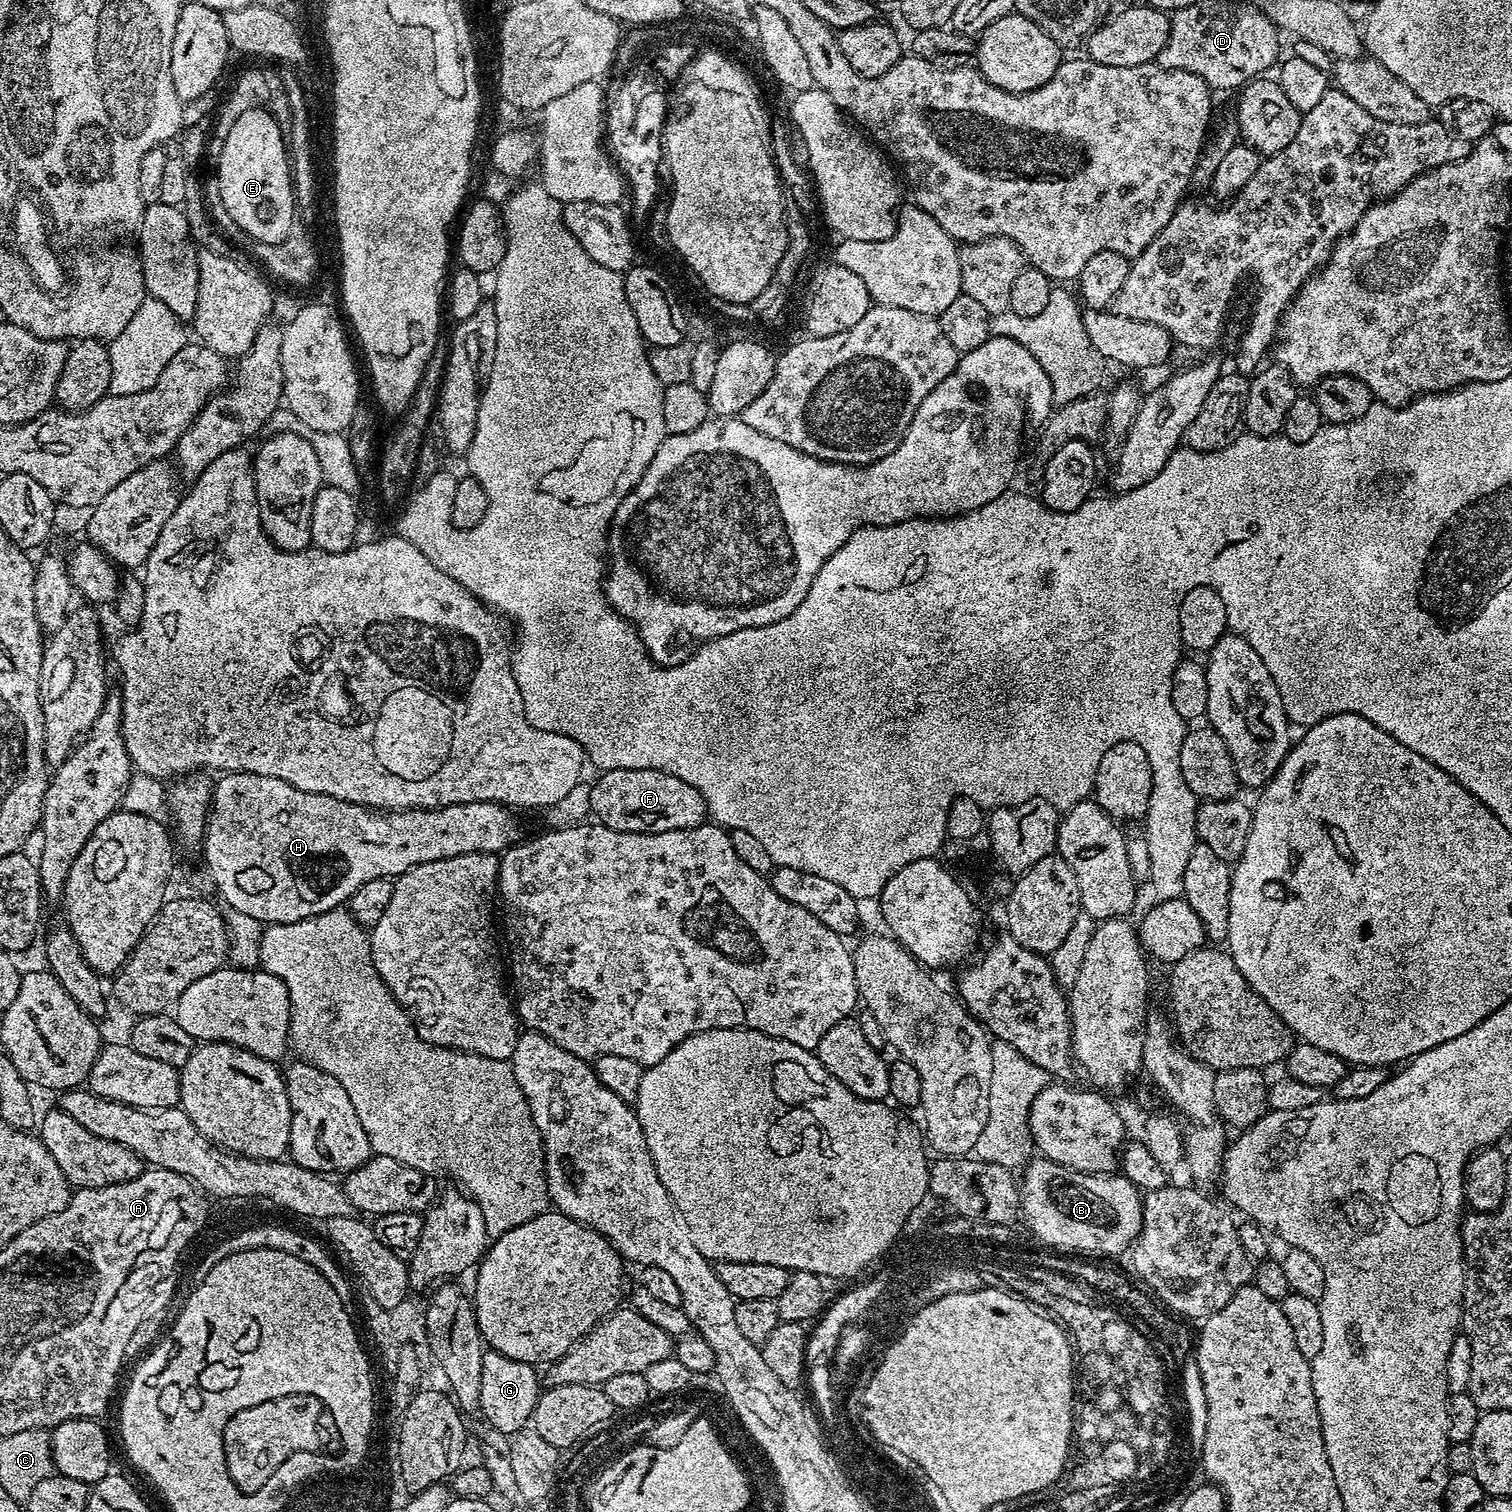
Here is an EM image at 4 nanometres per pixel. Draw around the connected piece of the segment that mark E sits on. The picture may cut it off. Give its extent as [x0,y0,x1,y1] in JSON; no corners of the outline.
[214,107,298,244]

